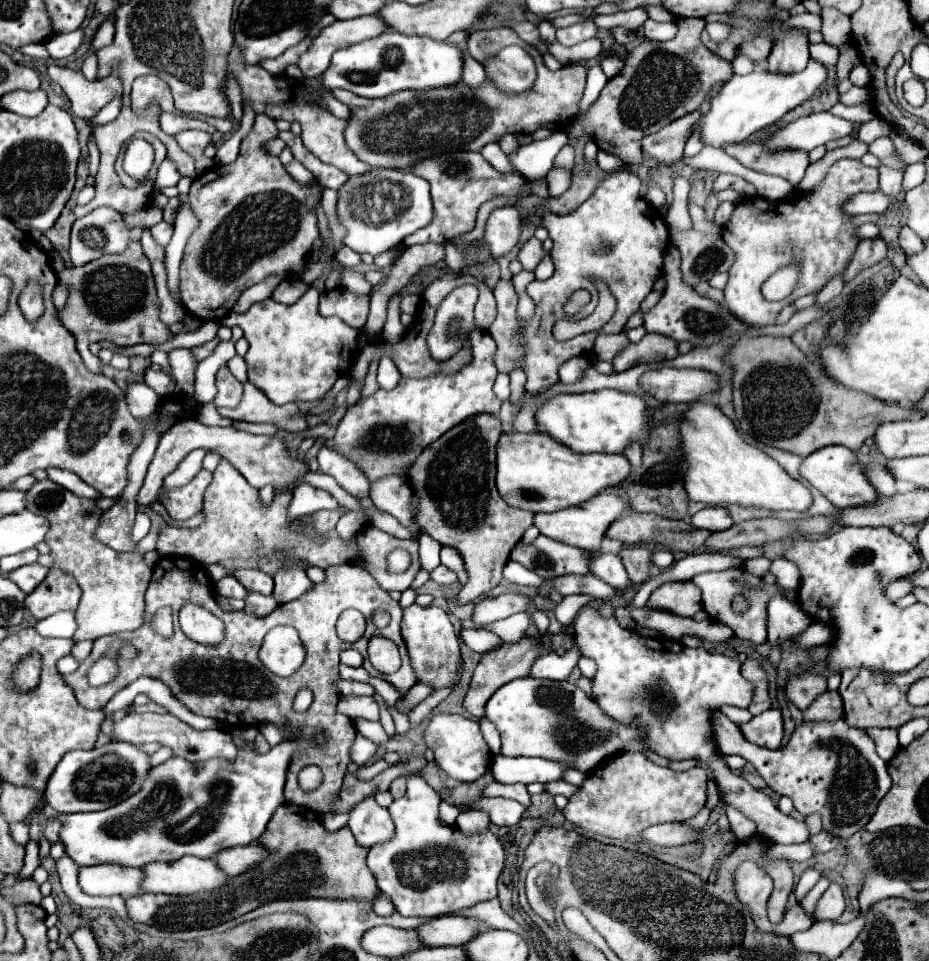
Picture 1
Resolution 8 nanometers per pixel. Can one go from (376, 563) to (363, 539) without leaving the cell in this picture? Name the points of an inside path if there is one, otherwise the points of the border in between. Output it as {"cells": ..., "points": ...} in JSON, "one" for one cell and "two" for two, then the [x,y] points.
{"cells":"one","points":[[368,551]]}

